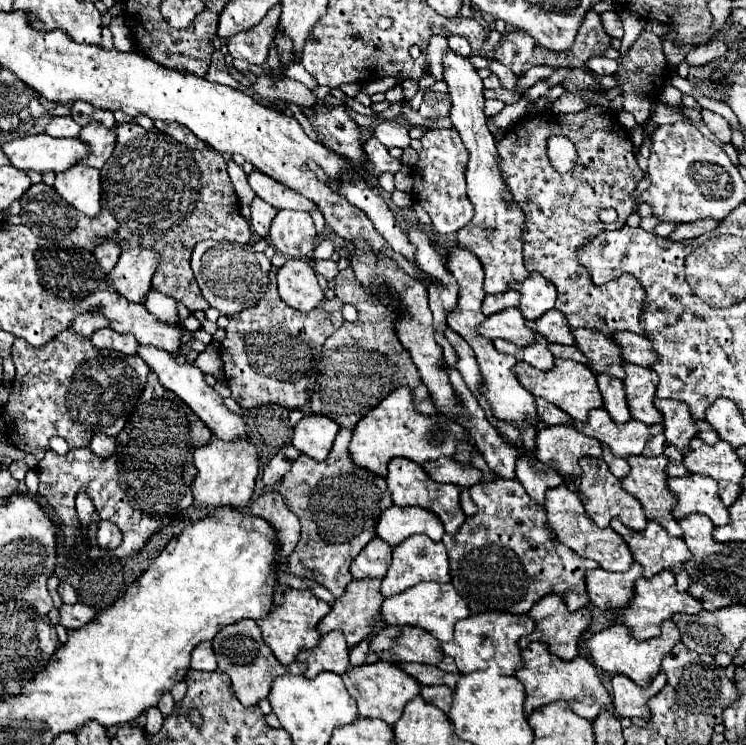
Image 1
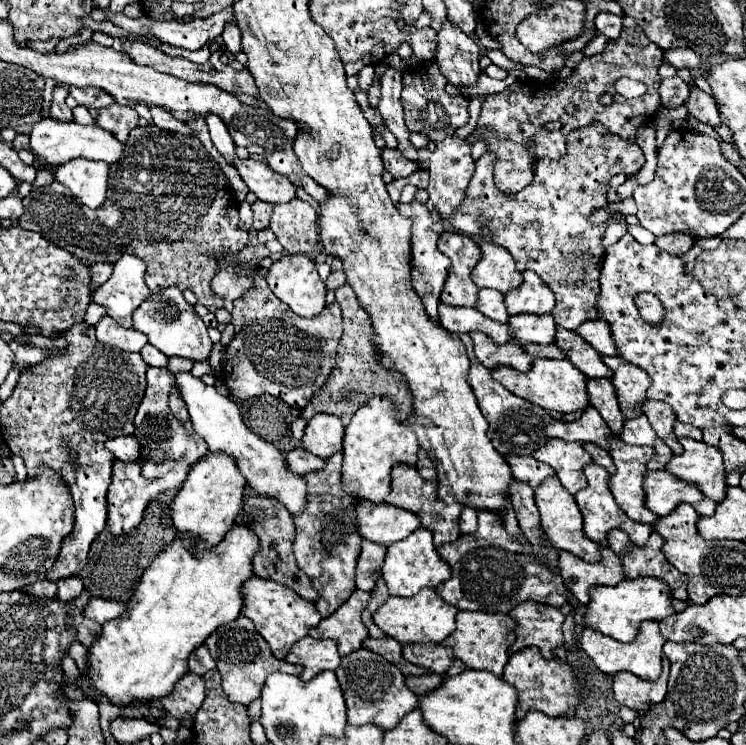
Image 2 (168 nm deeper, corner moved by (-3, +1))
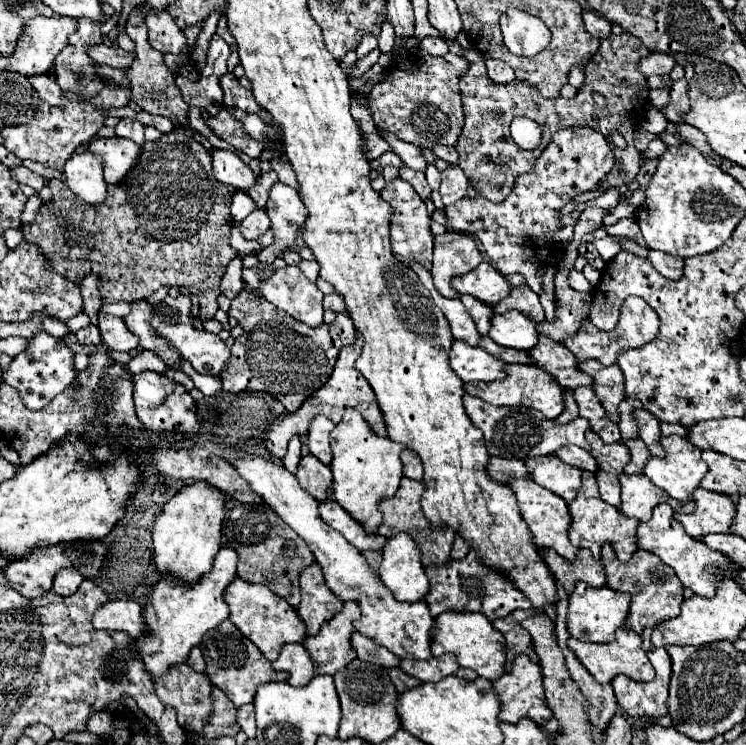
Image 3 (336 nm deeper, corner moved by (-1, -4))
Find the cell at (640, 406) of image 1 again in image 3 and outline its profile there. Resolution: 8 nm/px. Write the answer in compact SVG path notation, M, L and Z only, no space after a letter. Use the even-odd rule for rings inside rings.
M586 360L578 368L594 378L592 390L596 392L598 400L602 402L608 418L612 422L618 422L620 418L618 418L618 410L616 408L626 398L622 370L616 364L614 366L602 366L598 360Z

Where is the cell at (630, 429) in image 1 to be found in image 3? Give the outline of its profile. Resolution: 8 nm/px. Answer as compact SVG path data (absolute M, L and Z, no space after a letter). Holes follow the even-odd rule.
M464 394L464 408L466 408L466 414L472 420L472 424L484 432L484 442L486 442L490 456L526 460L532 456L552 454L554 450L558 450L558 446L566 446L566 444L576 444L584 450L588 450L588 446L590 446L584 438L584 432L590 428L590 424L586 422L586 418L580 418L580 416L570 420L568 424L556 424L554 420L542 418L542 414L538 414L532 408L490 406L482 400L476 400L470 394Z

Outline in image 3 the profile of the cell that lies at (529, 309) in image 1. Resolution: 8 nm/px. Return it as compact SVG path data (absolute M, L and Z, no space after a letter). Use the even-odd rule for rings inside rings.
M512 274L506 276L506 282L510 284L510 294L506 300L494 306L494 312L502 314L506 310L520 310L532 322L542 322L544 320L542 304L538 300L538 294L530 286L526 286L526 280L520 274Z

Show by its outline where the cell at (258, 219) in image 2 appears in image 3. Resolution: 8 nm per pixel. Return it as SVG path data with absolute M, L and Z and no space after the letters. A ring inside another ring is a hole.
M254 210L250 216L246 216L242 222L240 222L240 234L246 238L246 240L258 240L266 230L270 228L270 220L268 220L268 214L264 210Z

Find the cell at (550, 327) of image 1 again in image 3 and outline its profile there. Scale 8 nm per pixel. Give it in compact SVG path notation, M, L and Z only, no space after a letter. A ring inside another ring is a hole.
M508 310L504 314L494 312L488 336L496 344L514 350L530 350L538 342L538 332L534 330L534 322L528 322L524 314L518 314L518 310Z

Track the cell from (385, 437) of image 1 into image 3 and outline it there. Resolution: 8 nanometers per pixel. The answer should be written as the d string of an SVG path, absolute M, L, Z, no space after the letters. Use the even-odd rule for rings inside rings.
M346 410L344 418L330 434L330 448L332 448L330 470L334 474L332 500L338 502L346 512L350 512L350 516L356 522L360 522L366 532L374 534L382 522L378 504L384 498L392 498L400 486L402 480L400 452L404 450L404 446L392 442L390 438L380 438L378 434L374 434L370 426L366 426L358 410L356 412Z

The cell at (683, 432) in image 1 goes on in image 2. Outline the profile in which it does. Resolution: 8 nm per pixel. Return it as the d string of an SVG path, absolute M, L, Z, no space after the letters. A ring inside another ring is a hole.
M646 401L642 403L642 411L648 417L652 429L656 431L656 435L666 441L668 447L672 447L674 455L684 453L684 447L680 445L680 441L674 435L674 423L676 423L676 413L672 411L672 407L668 407L668 403L664 401Z

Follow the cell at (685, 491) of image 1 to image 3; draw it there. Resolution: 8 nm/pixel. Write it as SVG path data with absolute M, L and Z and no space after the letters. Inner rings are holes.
M620 474L618 480L622 484L620 514L646 520L650 518L650 510L660 502L670 504L674 512L694 512L692 502L674 502L674 498L670 498L664 490L658 490L658 486L654 486L644 474Z

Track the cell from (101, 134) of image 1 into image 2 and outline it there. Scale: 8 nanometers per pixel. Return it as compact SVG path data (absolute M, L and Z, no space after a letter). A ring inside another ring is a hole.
M112 103L108 109L100 109L98 119L94 121L98 127L110 131L118 141L126 143L128 133L138 125L136 109L128 109L124 105Z

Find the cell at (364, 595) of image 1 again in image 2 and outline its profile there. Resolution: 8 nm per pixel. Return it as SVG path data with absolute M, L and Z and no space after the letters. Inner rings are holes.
M356 589L346 603L342 603L330 617L322 619L320 625L310 629L314 639L334 639L342 655L358 651L362 641L368 637L368 629L362 623L362 611L366 609L370 591Z

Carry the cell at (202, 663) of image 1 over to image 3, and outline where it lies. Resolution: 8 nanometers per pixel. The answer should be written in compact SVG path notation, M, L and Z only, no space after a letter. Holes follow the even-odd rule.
M192 648L186 662L188 662L188 666L190 666L194 672L204 672L204 670L206 670L206 664L204 664L204 658L202 658L202 654L200 654L200 648Z

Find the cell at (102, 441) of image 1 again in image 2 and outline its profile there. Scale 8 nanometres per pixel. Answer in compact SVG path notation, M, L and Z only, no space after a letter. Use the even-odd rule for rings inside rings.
M128 435L128 437L114 437L114 439L108 439L106 443L106 449L120 461L124 463L132 463L138 459L138 441L136 437Z

